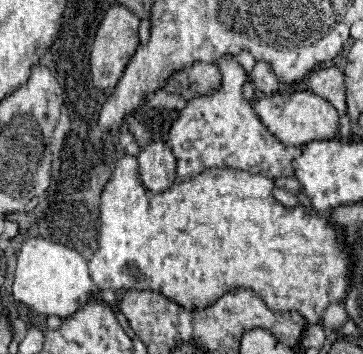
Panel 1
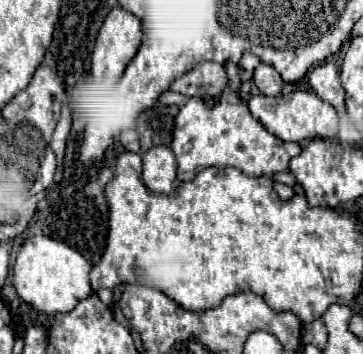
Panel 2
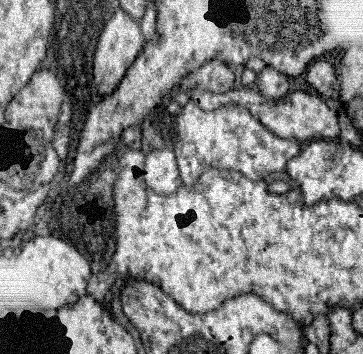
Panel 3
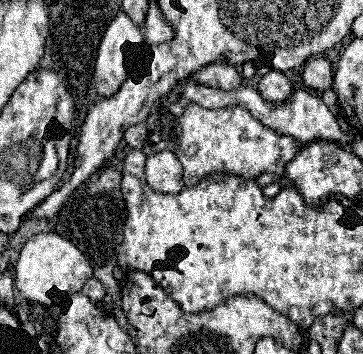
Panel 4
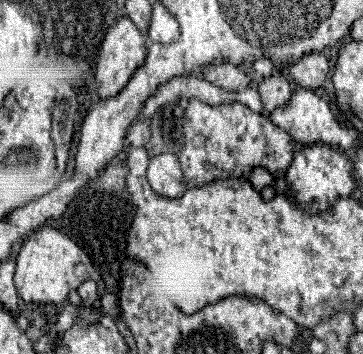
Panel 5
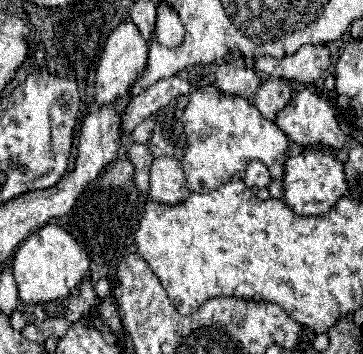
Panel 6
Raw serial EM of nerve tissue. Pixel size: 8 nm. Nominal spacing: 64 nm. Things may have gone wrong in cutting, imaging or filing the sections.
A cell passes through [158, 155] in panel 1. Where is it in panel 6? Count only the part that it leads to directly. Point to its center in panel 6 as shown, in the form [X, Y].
[168, 185]

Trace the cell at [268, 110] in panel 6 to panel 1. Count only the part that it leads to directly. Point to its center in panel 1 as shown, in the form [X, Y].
[263, 76]

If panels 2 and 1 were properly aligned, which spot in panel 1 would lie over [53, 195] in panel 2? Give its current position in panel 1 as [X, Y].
[53, 195]

